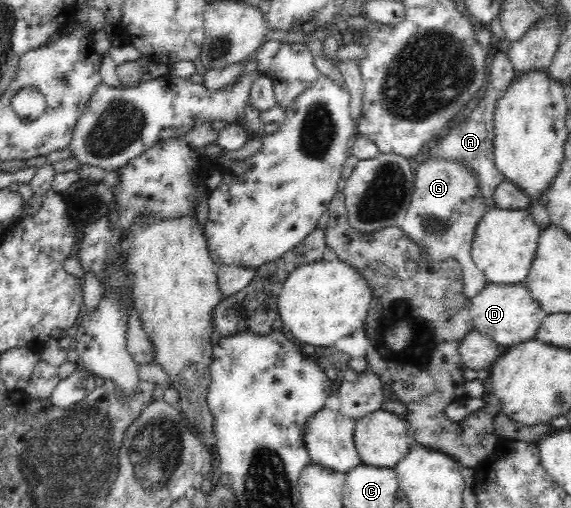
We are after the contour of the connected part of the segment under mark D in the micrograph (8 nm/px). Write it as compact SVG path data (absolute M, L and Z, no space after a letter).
M488 282L485 288L473 297L471 315L474 328L481 335L493 339L498 345L513 346L535 338L542 320L548 315L532 298L532 294L522 282L515 284L493 284Z

